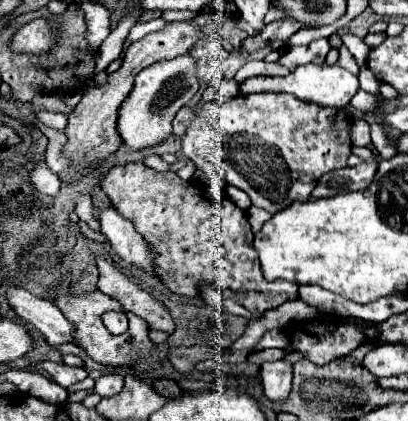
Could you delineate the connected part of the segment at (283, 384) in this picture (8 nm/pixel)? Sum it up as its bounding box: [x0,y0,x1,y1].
[260,360,292,404]

